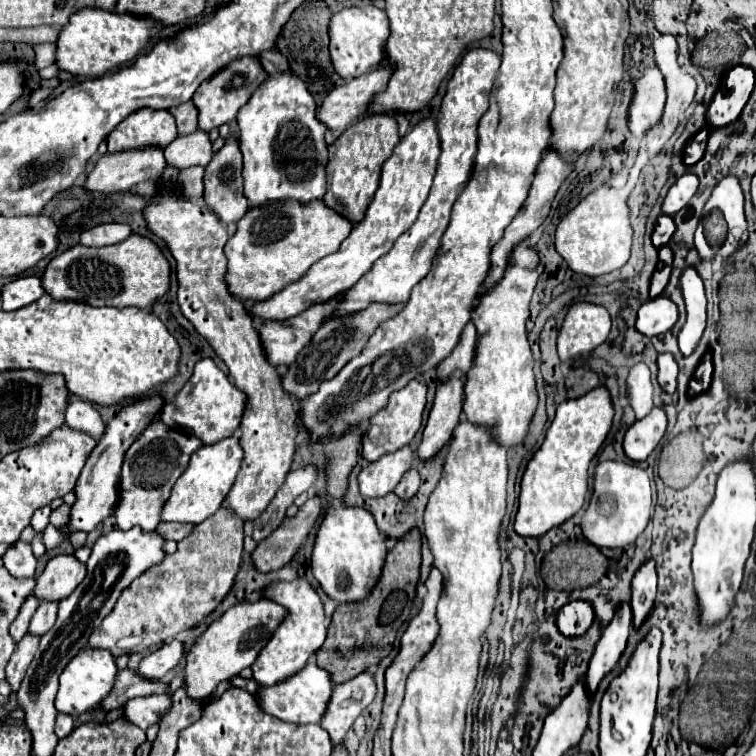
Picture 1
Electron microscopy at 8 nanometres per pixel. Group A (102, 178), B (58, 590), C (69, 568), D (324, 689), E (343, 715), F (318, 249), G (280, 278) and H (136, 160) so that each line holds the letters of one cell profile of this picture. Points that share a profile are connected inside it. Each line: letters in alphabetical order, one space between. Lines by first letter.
A H
B C
D
E
F G

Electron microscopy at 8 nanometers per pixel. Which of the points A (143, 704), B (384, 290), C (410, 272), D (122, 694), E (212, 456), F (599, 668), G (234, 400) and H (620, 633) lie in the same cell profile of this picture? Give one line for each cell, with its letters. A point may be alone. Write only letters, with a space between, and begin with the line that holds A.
A
B C
D
E
F H
G

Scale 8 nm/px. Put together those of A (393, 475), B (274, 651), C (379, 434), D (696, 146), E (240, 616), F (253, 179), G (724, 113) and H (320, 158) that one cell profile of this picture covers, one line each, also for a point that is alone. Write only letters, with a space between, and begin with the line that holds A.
A
B
C
D
E
F H
G

